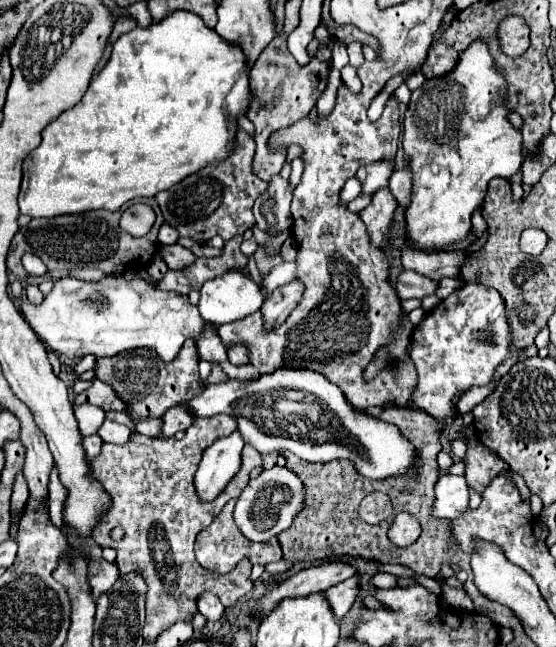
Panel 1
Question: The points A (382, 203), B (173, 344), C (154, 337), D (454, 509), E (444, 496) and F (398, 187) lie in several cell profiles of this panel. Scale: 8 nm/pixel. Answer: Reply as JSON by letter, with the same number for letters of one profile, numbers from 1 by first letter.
{"A":1,"B":2,"C":2,"D":3,"E":3,"F":4}

